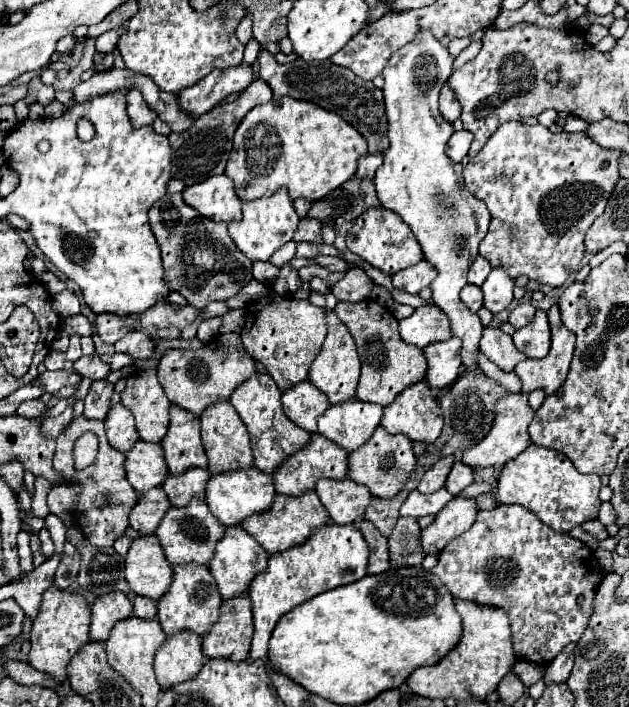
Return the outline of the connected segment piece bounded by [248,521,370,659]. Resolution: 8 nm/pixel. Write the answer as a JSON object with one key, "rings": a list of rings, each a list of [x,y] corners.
{"rings":[[[328,521],[326,525],[316,527],[316,531],[298,547],[286,549],[278,555],[270,555],[266,571],[258,573],[248,589],[252,601],[252,615],[254,615],[254,637],[252,637],[250,659],[266,659],[268,639],[272,635],[272,629],[286,611],[294,609],[296,605],[324,591],[366,577],[368,553],[370,551],[356,523],[336,525]]]}

